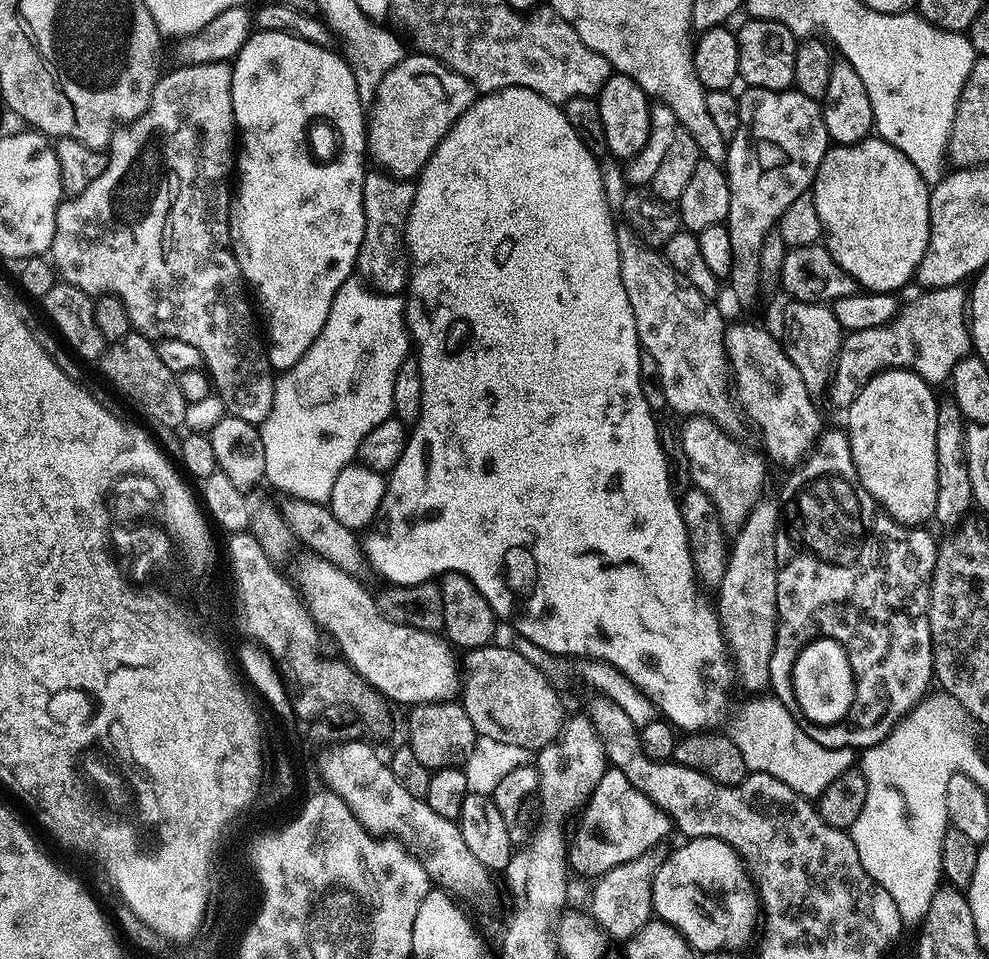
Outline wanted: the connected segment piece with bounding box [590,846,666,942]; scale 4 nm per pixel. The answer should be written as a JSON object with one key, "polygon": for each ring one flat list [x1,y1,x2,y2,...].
{"polygon":[[657,846,646,850,646,854,622,866,614,866,595,881,596,889,592,892,590,916,609,937,615,937,619,942,627,941,629,936,642,930,642,926,646,926,646,922,653,919,652,883,666,855,665,849,662,849,663,847]]}

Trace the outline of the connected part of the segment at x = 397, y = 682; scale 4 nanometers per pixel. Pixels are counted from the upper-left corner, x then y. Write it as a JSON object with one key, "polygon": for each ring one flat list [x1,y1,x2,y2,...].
{"polygon":[[308,558,300,568,300,580,298,579,298,591,312,619,325,633,332,635,334,643,340,647,339,655,347,660,359,676,363,677,382,696,389,701,397,700,400,704,411,706,414,704,435,704,448,702,452,696,461,691,462,672,458,667,458,656,453,645,443,635,426,630,414,630,414,626,402,626,398,622,390,622,380,613,376,605,376,597,370,591,367,592,356,581,357,577,350,572,343,572,336,568,329,560]]}

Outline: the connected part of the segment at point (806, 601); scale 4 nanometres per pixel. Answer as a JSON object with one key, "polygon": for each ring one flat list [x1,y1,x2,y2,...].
{"polygon":[[830,430,823,431,820,435,819,440,816,442,816,446,813,449,812,455,809,455,802,465,799,465,794,471,789,473,790,478,785,482,782,488,782,502,780,501,780,506,782,509,782,523,779,528,776,529,776,637,774,638,774,654,770,654,770,692,775,699,782,701,787,708,792,709,794,706,794,689,796,689,796,674,792,672,794,670,794,662,798,662,804,652,810,648,810,642,818,642,823,645,827,640,833,640,838,647,844,648,844,656,842,656,843,663,850,666,850,686,854,686,854,706,849,706,848,711,842,721,843,726,833,726,830,728,823,728,818,730,818,724,805,723,804,729,806,734,810,734,810,738,814,738,814,742,818,742,822,746,827,748,850,748,853,750,863,750,866,748,873,748,878,742,882,742,884,739,892,733,893,728,900,723,901,720,907,716,908,712,919,705,920,701,925,699,929,695,928,687,933,687,934,684,934,673,932,670,932,639,930,638,930,618,928,617,928,607,930,606,930,598,932,597,932,575,934,574,934,566,936,565,936,549,938,547,937,537,932,537,930,533,927,532,927,527,916,526,911,530,906,530,905,525,896,521,892,516,884,511,879,504,873,500,872,495,866,491,865,487,862,486,862,482,858,478,856,467,854,466,852,448,849,446,849,440,847,433,845,431]]}

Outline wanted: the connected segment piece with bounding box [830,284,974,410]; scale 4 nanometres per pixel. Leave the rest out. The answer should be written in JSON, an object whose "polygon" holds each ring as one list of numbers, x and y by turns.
{"polygon":[[951,284,945,288,929,288,919,293,908,305,901,307,889,323,862,330,861,332,849,332,840,341,840,352,836,355,836,371,832,377,830,385,830,397,840,410,847,410,860,389,866,386,876,377,877,372,887,372,890,368,904,368,908,372,917,374,926,381,927,384,939,386,951,377,956,363,962,357,969,355,973,351,972,334,970,331,970,320,966,315,966,309,970,304,970,296,959,284]]}

